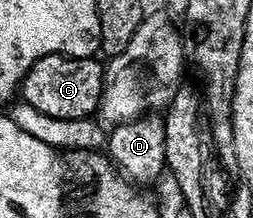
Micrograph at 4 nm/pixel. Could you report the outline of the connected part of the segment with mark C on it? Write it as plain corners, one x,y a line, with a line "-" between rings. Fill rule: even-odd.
47,54
38,60
26,72
20,81
19,97
30,108
46,112
46,116
58,116
62,120
92,118
99,111
100,97
104,91
103,61
95,62
95,57
72,58
69,54

